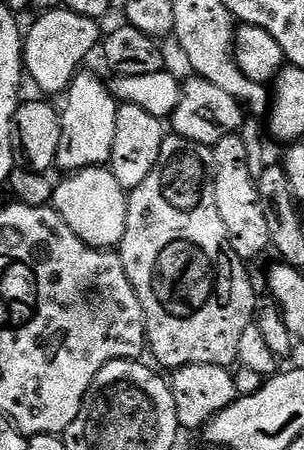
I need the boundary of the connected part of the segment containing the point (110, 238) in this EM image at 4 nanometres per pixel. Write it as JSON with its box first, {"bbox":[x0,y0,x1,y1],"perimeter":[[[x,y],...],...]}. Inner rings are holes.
{"bbox":[51,165,129,251],"perimeter":[[[96,165],[90,169],[70,172],[53,186],[51,207],[71,227],[71,231],[83,243],[93,249],[113,251],[118,248],[127,231],[127,207],[129,198],[126,190],[119,187],[113,172]]]}

